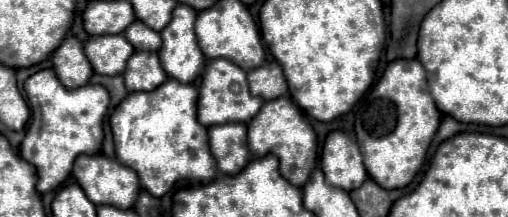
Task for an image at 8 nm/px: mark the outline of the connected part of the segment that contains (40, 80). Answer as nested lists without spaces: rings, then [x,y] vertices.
[[[42,69],[26,79],[24,91],[32,109],[32,123],[20,145],[20,155],[24,161],[36,167],[36,189],[40,193],[46,193],[66,181],[78,155],[100,153],[104,141],[104,115],[108,111],[110,95],[102,85],[66,89],[52,69]]]

